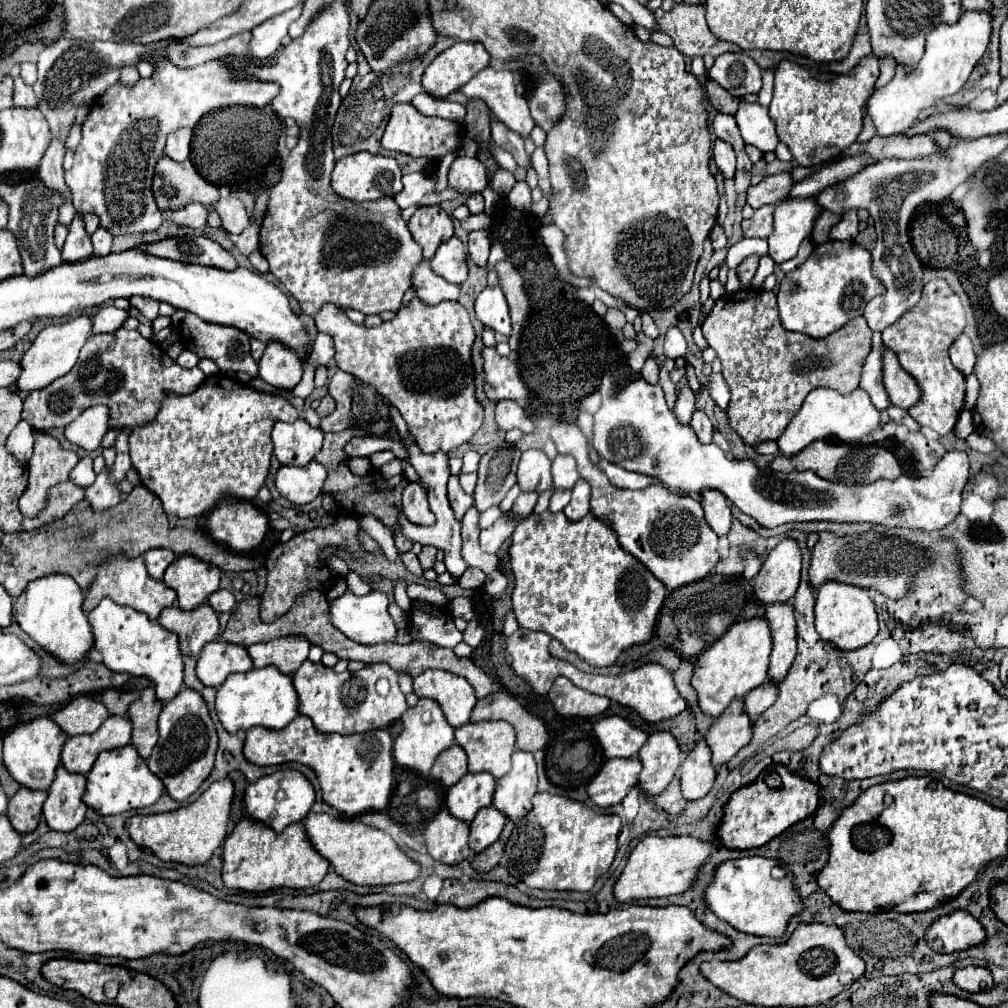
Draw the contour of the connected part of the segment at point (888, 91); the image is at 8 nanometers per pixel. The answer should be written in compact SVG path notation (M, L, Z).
M963 11L957 23L937 25L927 35L925 55L915 67L915 71L907 75L903 73L903 69L897 67L893 81L883 89L875 91L867 101L867 111L881 137L903 133L903 129L909 129L917 121L917 115L923 109L935 105L943 97L955 95L965 85L971 71L975 69L975 65L989 47L993 31L991 21L993 15L989 11Z

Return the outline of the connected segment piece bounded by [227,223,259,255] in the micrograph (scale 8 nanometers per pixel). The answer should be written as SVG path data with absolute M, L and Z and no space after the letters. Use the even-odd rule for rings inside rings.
M251 223L243 233L239 233L239 235L229 233L227 237L233 241L233 245L235 245L243 255L251 255L255 249L259 249L259 227L257 227L255 223Z

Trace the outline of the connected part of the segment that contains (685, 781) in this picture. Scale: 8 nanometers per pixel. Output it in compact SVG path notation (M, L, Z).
M699 737L695 749L685 757L681 763L681 791L687 801L703 799L713 783L715 783L715 769L711 765L711 751L707 743Z

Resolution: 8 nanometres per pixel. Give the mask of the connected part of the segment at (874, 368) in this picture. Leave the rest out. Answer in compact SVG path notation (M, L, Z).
M881 333L873 335L873 351L869 353L865 365L863 365L863 375L861 375L861 389L865 389L875 403L877 409L887 409L891 405L889 395L883 387L883 339Z

